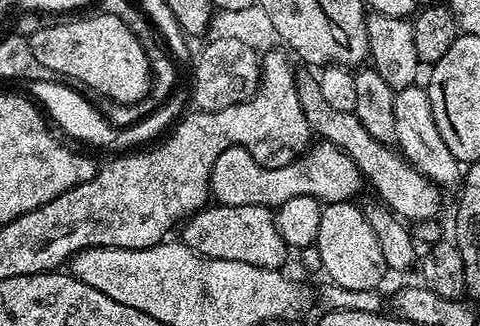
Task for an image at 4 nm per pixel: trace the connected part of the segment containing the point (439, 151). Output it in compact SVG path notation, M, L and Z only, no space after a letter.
M415 83L412 87L397 90L392 103L392 111L396 111L396 148L412 167L420 171L429 181L439 187L457 186L463 180L463 166L448 151L444 138L440 136L440 127L436 127L436 119L432 119L432 103L428 99L425 88Z

